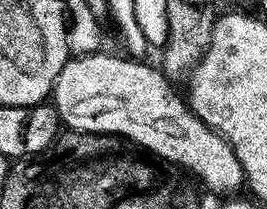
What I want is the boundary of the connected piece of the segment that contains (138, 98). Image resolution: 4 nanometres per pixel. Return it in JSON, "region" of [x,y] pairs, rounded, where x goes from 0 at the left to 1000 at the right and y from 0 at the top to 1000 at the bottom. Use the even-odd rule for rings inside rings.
{"region":[[[360,249],[352,258],[300,258],[270,273],[228,325],[228,344],[206,388],[206,421],[199,435],[199,502],[206,526],[221,541],[221,579],[255,627],[292,632],[300,641],[423,641],[434,660],[472,670],[479,684],[502,689],[551,722],[554,737],[577,746],[584,761],[607,766],[614,756],[625,775],[659,775],[670,794],[689,794],[700,813],[719,813],[768,885],[790,909],[865,909],[850,919],[880,919],[891,890],[914,885],[918,856],[910,842],[910,809],[888,766],[888,746],[873,727],[873,708],[846,679],[824,641],[798,612],[783,612],[753,569],[723,541],[697,483],[685,488],[655,455],[659,416],[625,388],[614,368],[607,330],[566,316],[547,316],[536,287],[494,287],[487,273],[457,268],[442,278],[431,258],[386,258],[390,249]]]}

